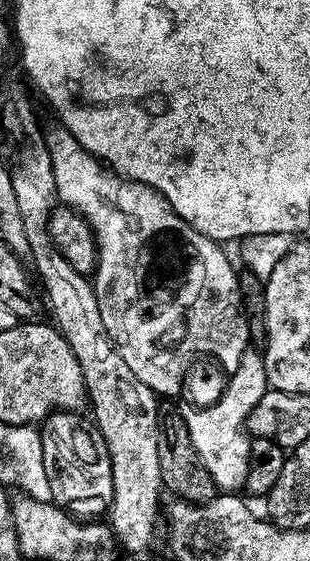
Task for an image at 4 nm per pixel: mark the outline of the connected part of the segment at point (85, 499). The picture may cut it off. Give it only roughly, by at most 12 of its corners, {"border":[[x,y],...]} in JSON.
{"border":[[76,412],[40,439],[51,501],[88,520],[109,509],[112,457]]}

